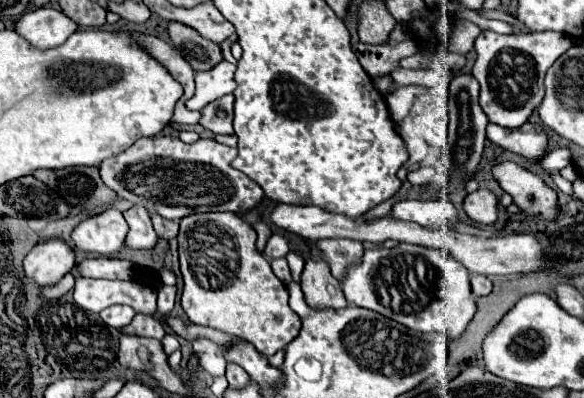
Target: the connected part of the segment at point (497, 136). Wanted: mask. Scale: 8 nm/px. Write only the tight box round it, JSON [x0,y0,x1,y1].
[487,122,547,164]

